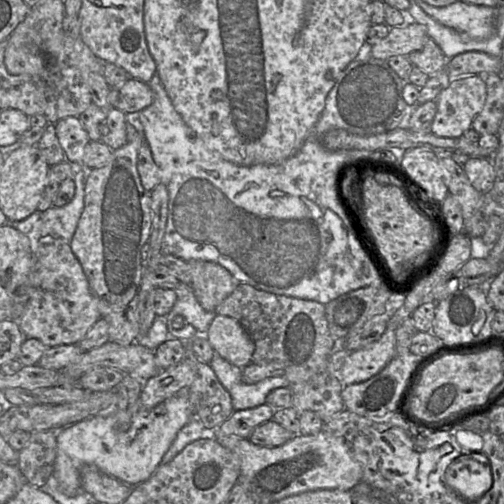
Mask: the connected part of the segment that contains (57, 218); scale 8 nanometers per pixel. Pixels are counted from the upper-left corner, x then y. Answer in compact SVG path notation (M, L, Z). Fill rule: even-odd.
M78 164L74 166L75 195L73 199L62 207L52 206L42 211L40 219L34 225L34 229L27 235L39 236L51 235L70 241L77 228L78 221L84 208L85 182L87 170Z

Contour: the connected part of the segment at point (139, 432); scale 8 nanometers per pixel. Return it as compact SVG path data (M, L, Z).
M181 389L152 409L140 408L132 416L131 426L127 431L121 432L115 428L113 411L86 418L58 430L53 474L60 491L68 497L76 497L83 491L80 470L86 464L94 465L105 474L130 486L146 481L161 464L180 429L194 417L187 390Z

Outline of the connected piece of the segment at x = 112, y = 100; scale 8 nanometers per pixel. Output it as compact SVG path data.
M137 79L128 80L120 88L111 88L108 101L111 107L125 113L140 112L153 102L154 95L150 86Z

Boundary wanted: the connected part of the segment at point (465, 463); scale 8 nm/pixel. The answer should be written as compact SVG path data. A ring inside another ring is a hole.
M480 452L457 457L447 467L444 482L463 499L477 501L493 484L488 457Z

